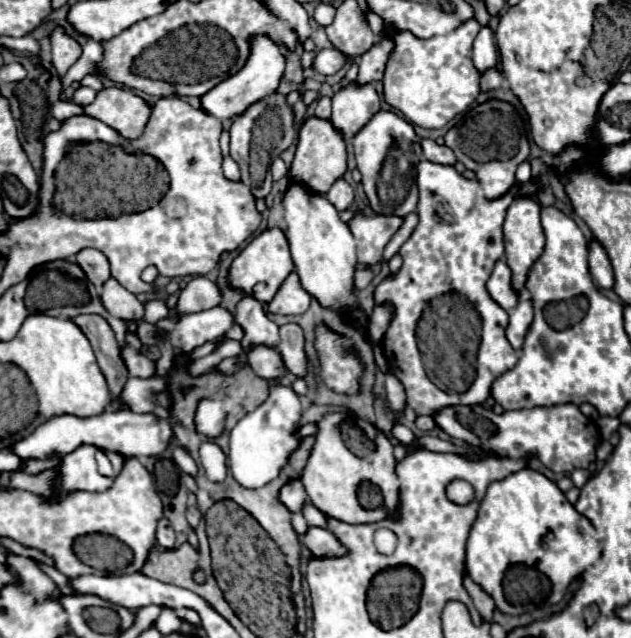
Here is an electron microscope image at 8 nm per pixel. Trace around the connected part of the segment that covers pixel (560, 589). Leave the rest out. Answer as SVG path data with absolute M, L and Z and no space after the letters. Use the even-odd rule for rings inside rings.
M522 469L518 473L508 475L502 481L494 481L488 487L484 501L480 503L478 517L470 529L470 537L468 537L468 545L466 545L466 571L472 577L472 581L478 583L496 601L498 611L502 611L504 615L516 615L514 607L510 607L504 601L504 591L502 591L502 579L510 565L522 563L522 565L536 567L538 571L542 571L552 581L552 593L550 593L548 601L554 601L554 605L556 605L564 597L568 585L578 575L582 575L586 567L594 565L598 561L598 557L600 557L600 543L598 543L596 531L590 525L590 521L586 517L582 517L568 503L568 499L556 487L556 483L552 483L538 471Z

